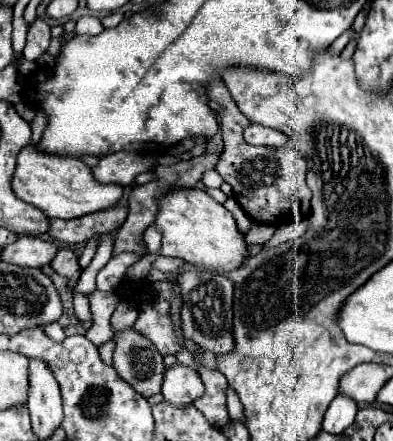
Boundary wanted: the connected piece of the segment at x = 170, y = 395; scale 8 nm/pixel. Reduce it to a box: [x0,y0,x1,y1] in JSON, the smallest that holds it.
[162,363,204,405]

